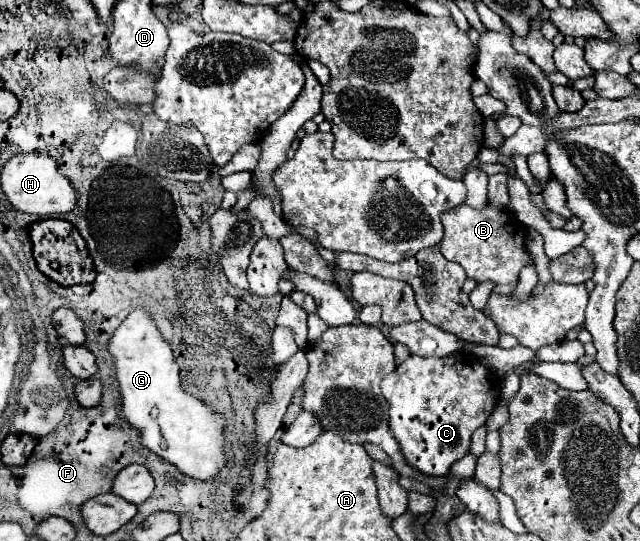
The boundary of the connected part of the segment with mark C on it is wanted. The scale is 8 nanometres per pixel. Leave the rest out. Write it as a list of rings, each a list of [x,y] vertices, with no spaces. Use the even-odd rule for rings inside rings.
[[[453,354],[447,358],[423,358],[423,356],[409,356],[403,364],[399,364],[383,382],[381,382],[383,396],[389,402],[389,426],[391,434],[401,444],[401,452],[413,468],[427,476],[447,476],[453,462],[463,458],[469,450],[471,434],[485,426],[485,420],[493,412],[499,402],[497,382],[493,372],[489,372],[475,356],[467,354]]]

